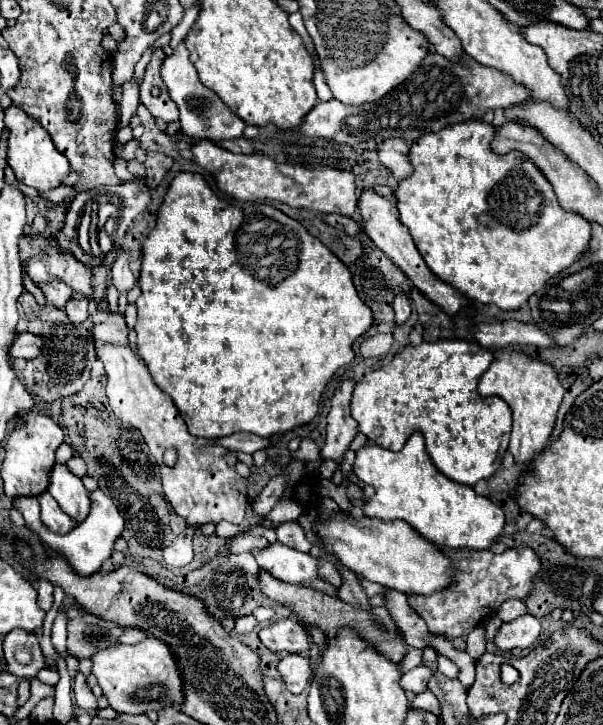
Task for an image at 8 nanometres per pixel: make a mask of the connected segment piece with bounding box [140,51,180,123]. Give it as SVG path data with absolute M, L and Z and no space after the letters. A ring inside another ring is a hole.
M156 51L152 55L152 61L146 67L144 83L140 87L140 101L146 105L152 117L164 123L172 123L172 121L178 121L180 115L178 115L176 103L170 99L170 93L166 91L166 85L162 83L162 75L160 75L162 59L166 59L164 51Z

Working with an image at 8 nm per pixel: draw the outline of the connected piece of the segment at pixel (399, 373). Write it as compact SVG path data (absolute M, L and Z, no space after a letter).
M424 341L416 347L406 347L402 353L394 355L390 363L362 377L352 393L352 417L358 421L360 433L364 433L370 443L390 451L400 451L408 437L414 431L420 431L426 439L426 451L438 471L456 483L474 487L478 481L488 479L498 471L512 429L512 411L508 403L496 395L482 397L478 393L478 381L492 361L494 351L476 341Z

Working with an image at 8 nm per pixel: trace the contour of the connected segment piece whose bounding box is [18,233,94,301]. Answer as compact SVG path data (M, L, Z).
M38 233L36 237L22 235L18 245L20 245L20 261L24 265L24 273L36 285L50 283L50 281L64 281L74 291L78 291L78 293L86 295L90 301L94 301L94 273L92 273L92 269L88 265L84 265L82 261L78 261L68 249L62 249L52 235L48 235L48 233Z

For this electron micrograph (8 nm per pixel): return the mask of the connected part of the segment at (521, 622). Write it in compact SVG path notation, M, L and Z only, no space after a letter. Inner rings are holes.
M522 615L512 623L502 623L494 643L500 651L510 651L514 647L528 649L540 637L540 621L534 615Z

